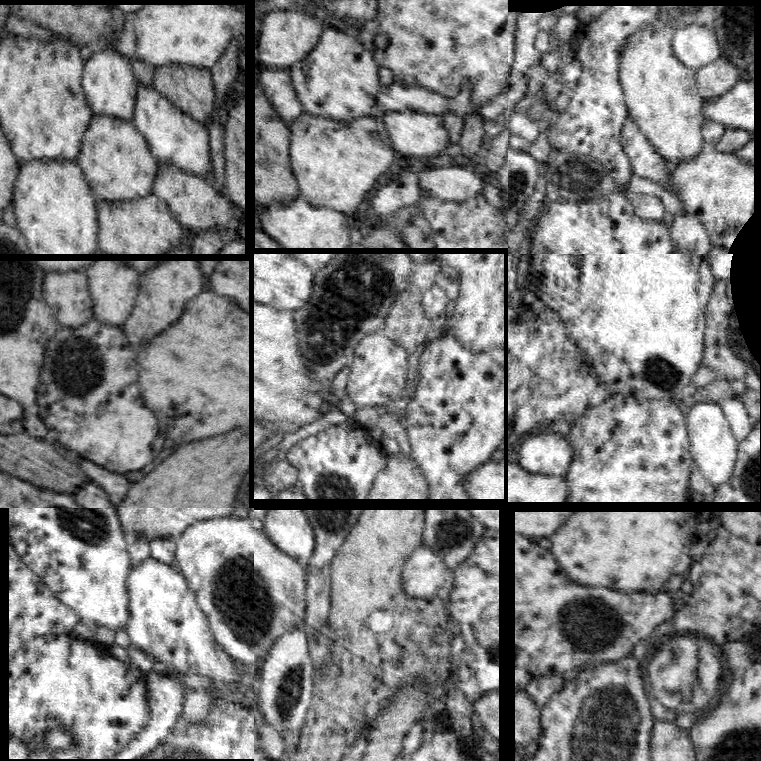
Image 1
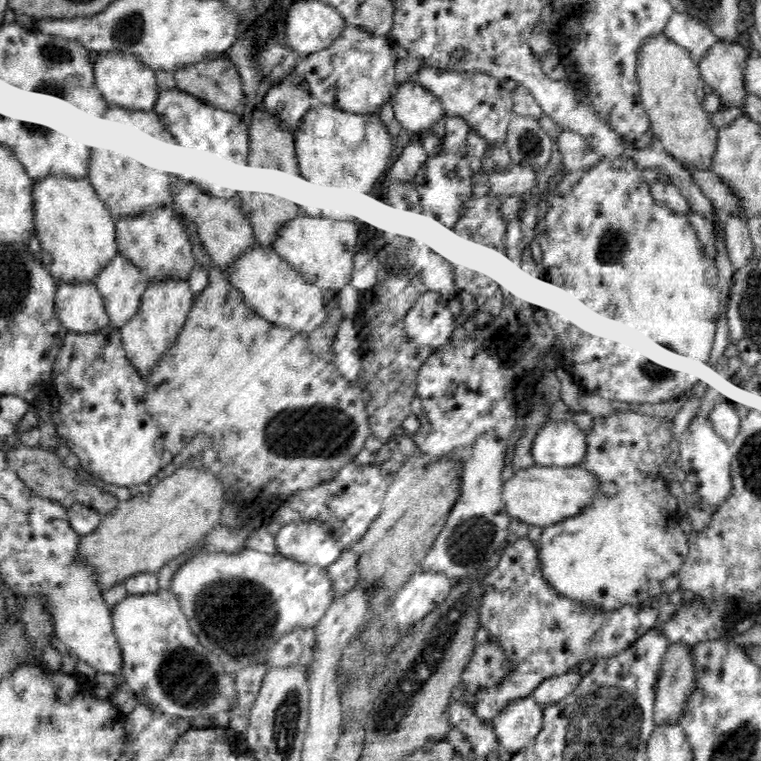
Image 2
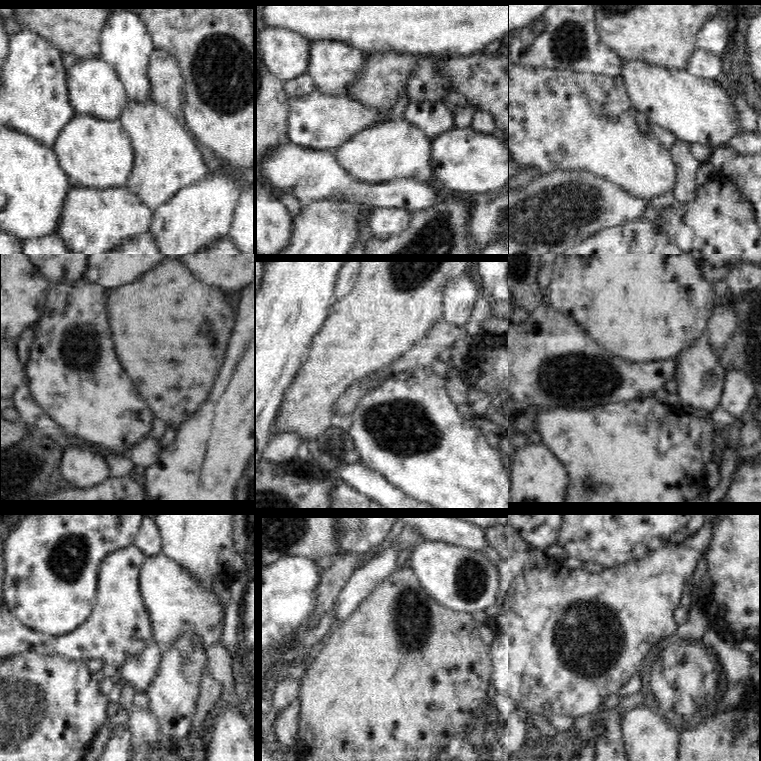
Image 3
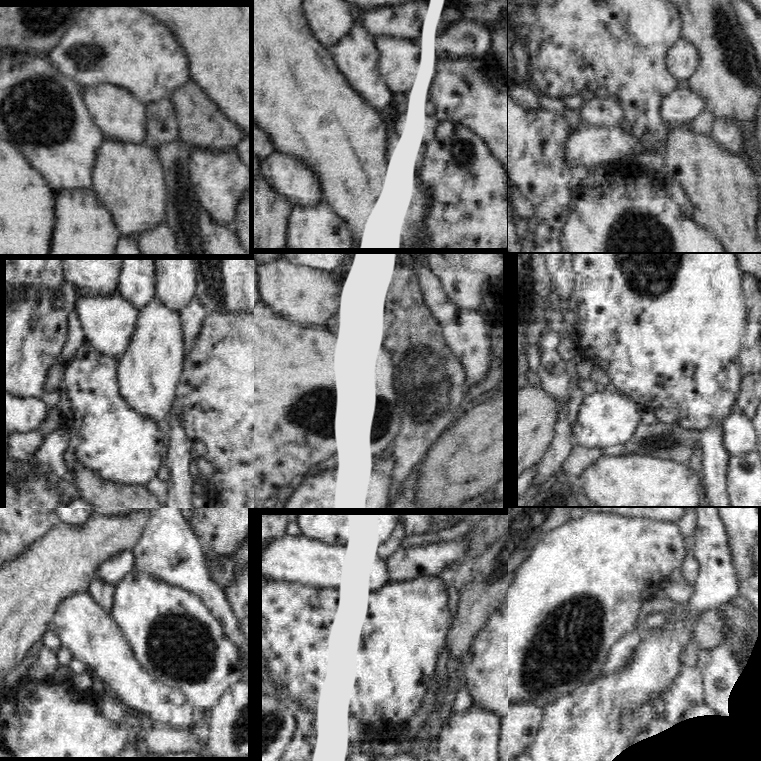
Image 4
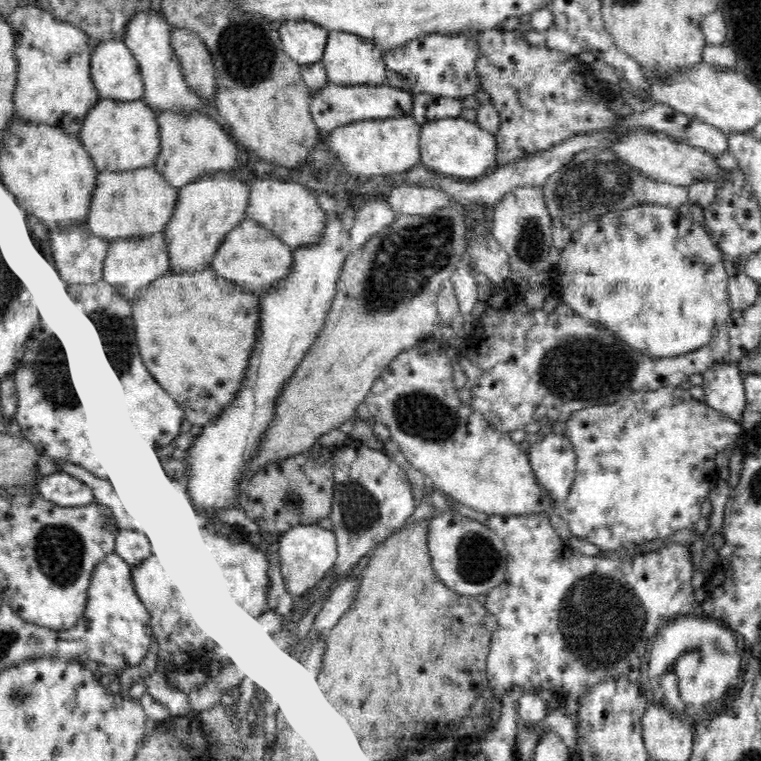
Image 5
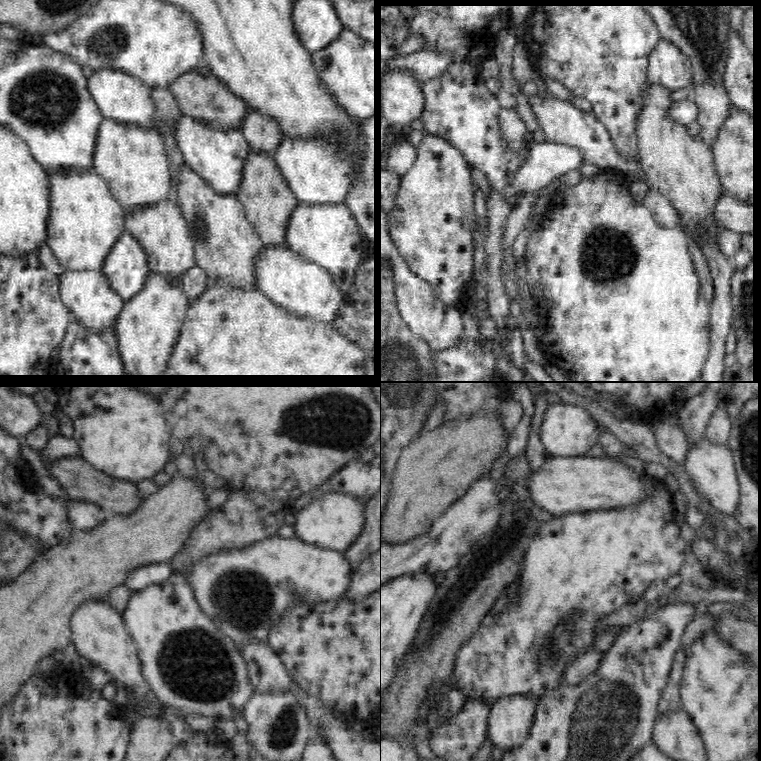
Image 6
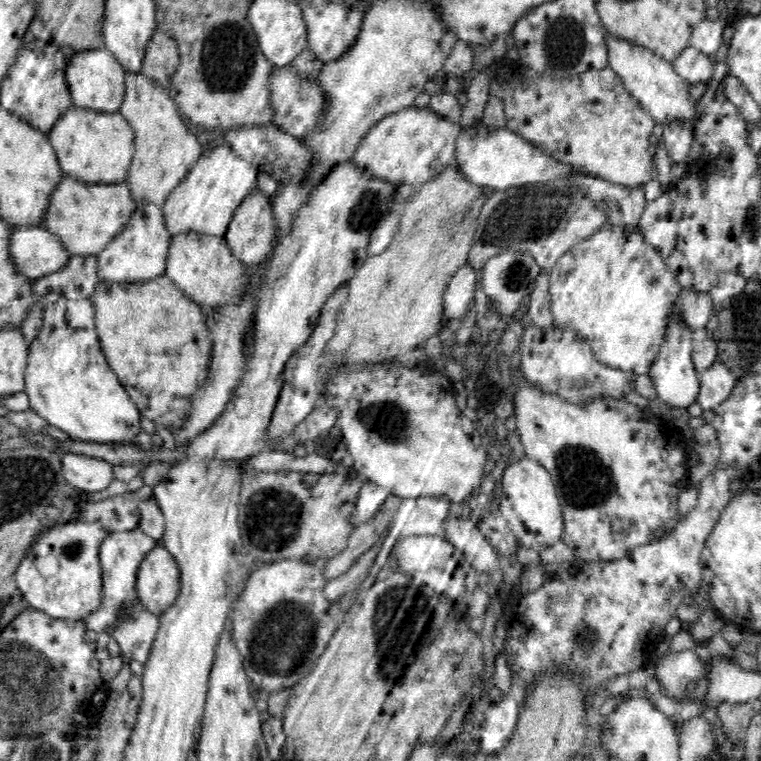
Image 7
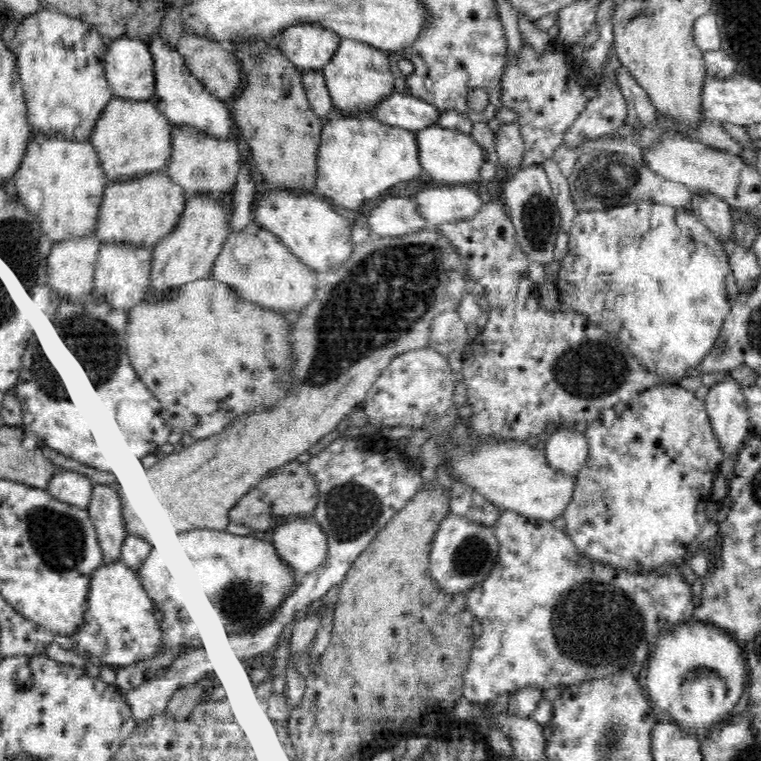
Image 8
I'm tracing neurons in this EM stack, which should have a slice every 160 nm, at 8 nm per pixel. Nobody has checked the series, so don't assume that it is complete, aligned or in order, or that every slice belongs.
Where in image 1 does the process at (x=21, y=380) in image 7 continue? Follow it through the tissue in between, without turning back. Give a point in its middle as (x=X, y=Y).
(x=0, y=410)

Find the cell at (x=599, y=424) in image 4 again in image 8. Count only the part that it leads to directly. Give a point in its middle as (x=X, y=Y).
(x=567, y=451)

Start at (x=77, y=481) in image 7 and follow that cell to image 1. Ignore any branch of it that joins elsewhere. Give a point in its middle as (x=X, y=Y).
(x=92, y=498)

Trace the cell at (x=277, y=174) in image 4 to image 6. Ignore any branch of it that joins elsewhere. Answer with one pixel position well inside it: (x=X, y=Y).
(x=314, y=173)

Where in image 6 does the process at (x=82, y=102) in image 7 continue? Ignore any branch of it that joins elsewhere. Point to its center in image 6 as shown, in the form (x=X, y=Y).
(x=122, y=97)

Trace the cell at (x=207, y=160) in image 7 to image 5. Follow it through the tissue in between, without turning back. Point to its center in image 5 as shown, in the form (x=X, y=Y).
(x=209, y=208)

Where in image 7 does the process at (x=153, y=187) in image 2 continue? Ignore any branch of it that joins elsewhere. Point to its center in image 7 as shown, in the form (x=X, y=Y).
(x=93, y=147)

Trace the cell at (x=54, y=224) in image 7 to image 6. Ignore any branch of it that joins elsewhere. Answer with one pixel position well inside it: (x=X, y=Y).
(x=162, y=230)

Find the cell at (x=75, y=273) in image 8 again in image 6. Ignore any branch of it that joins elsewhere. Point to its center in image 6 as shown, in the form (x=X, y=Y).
(x=93, y=302)

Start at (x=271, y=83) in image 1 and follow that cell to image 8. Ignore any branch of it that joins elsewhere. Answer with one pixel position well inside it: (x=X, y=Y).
(x=315, y=86)

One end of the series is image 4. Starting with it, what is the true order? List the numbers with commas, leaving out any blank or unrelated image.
4, 6, 2, 1, 8, 5, 3, 7

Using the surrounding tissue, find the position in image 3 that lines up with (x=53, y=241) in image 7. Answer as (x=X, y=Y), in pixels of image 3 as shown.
(x=50, y=248)

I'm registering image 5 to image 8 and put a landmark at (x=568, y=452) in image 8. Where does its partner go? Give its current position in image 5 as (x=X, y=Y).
(x=560, y=450)

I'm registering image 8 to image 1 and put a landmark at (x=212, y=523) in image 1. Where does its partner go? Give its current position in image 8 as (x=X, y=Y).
(x=208, y=530)

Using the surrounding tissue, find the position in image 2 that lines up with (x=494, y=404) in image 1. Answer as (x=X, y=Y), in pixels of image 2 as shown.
(x=500, y=417)

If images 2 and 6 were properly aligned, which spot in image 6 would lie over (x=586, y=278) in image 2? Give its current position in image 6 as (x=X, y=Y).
(x=574, y=293)

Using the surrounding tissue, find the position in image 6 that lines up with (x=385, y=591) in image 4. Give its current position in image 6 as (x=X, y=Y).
(x=364, y=588)

